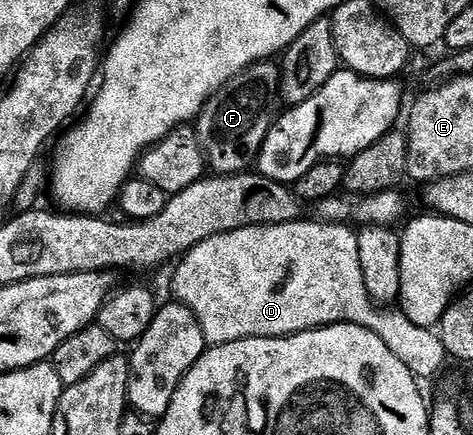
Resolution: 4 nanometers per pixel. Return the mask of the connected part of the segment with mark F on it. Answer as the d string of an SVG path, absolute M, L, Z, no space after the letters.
M267 59L258 64L251 64L240 75L223 84L204 105L203 112L195 121L195 135L200 147L204 149L207 167L213 173L234 176L249 171L257 163L268 131L276 123L282 108L282 68L279 63L272 63L276 62Z

